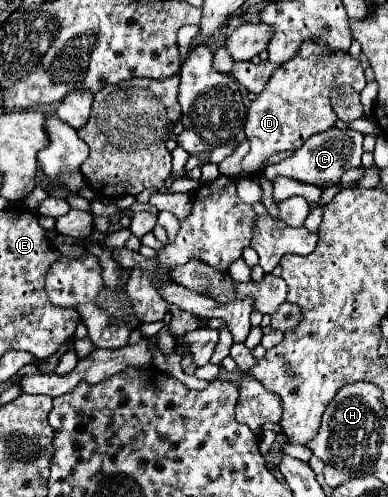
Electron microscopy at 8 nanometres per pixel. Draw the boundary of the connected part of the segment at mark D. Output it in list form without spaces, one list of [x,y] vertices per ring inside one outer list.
[[[311,39],[303,41],[297,55],[275,71],[265,91],[251,103],[247,111],[245,135],[251,141],[251,149],[241,161],[243,171],[247,175],[259,173],[263,171],[261,165],[269,155],[277,151],[295,151],[311,135],[331,129],[337,121],[337,115],[329,105],[331,89],[347,85],[355,91],[363,91],[365,83],[367,81],[359,59],[353,59],[347,51],[331,53],[327,51],[327,47]]]

